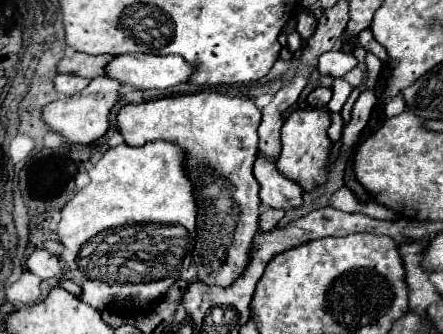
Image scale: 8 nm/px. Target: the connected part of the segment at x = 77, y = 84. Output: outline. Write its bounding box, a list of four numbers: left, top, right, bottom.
[56,75,90,97]

